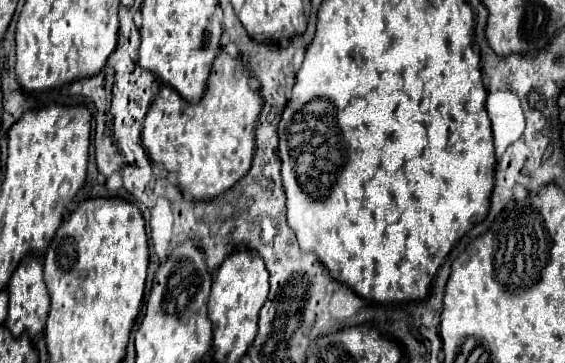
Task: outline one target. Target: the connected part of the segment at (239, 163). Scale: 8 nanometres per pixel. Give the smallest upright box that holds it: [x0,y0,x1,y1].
[142,55,262,201]

